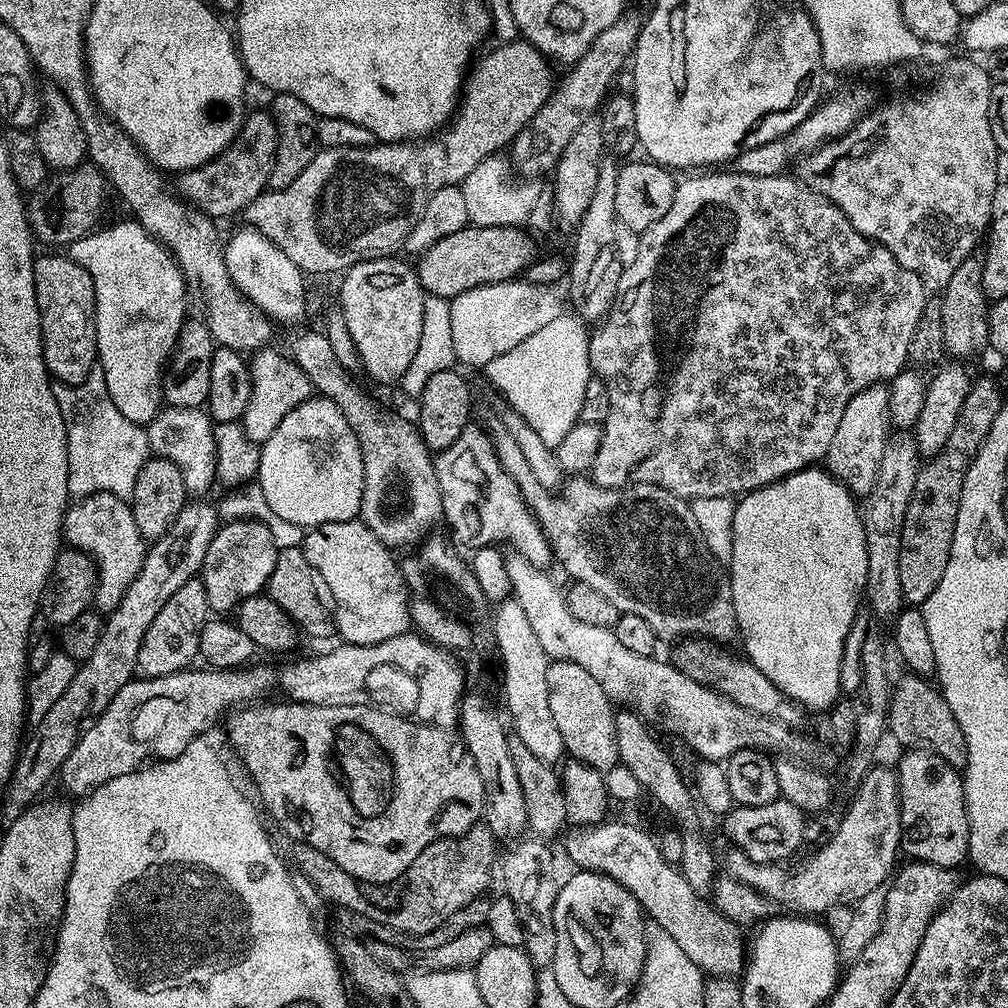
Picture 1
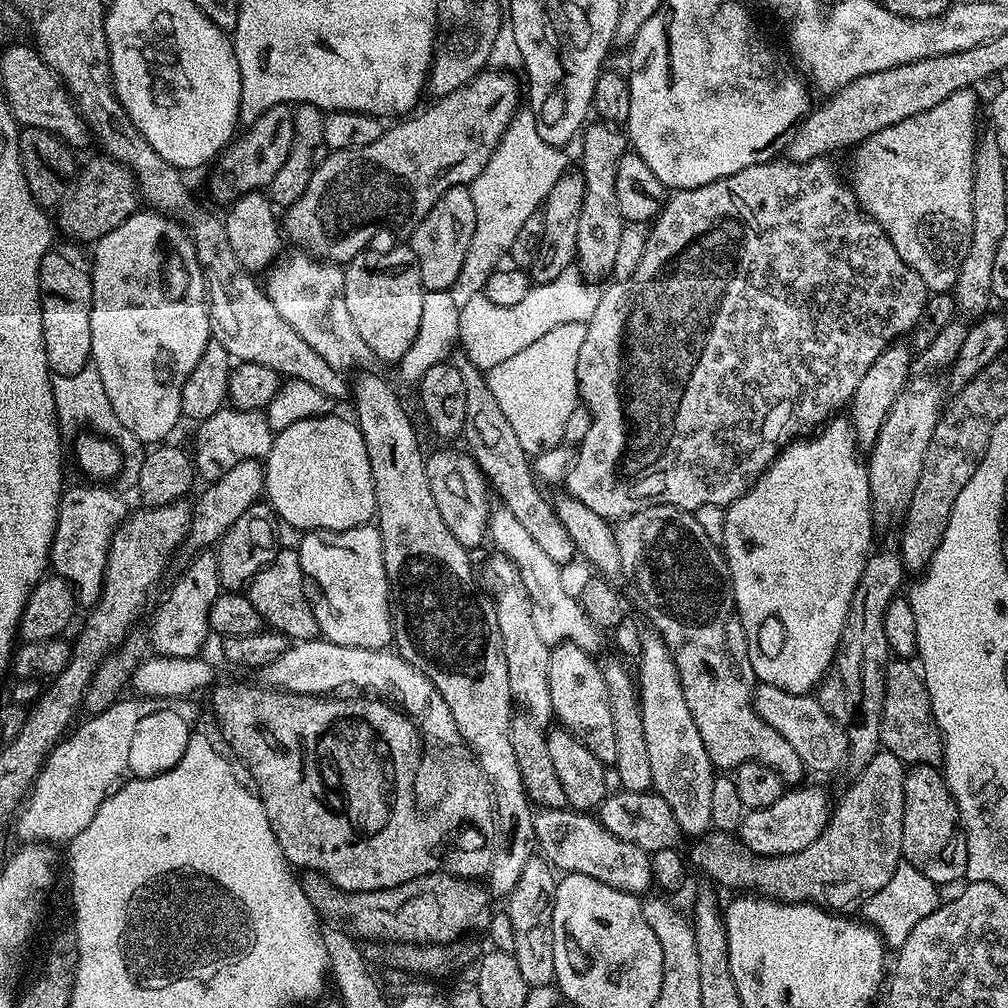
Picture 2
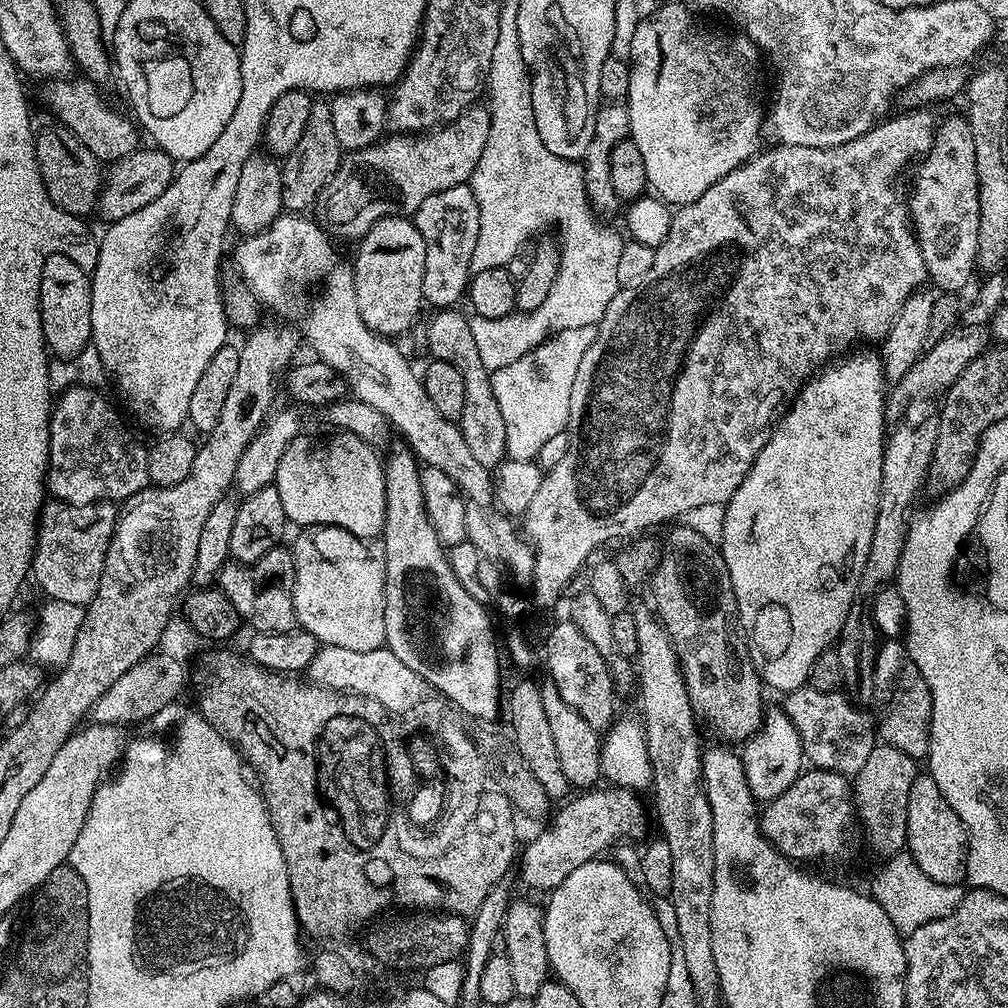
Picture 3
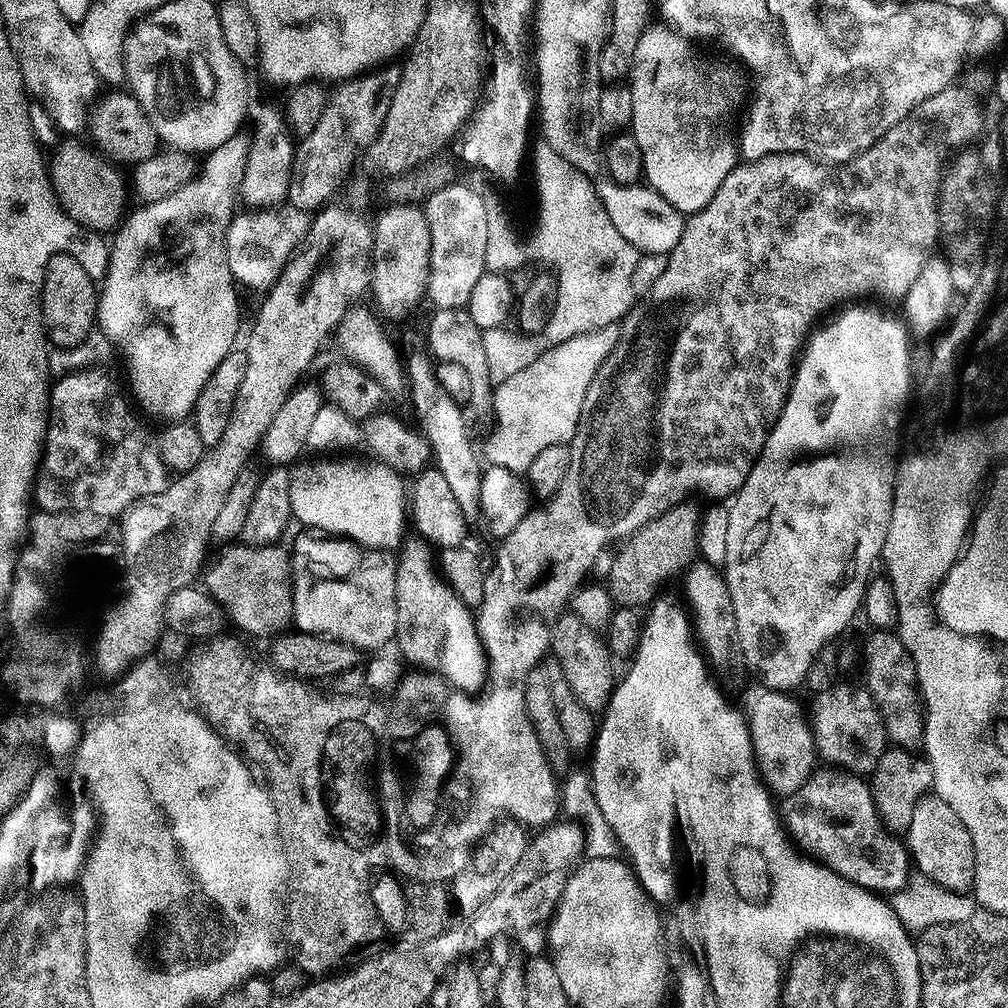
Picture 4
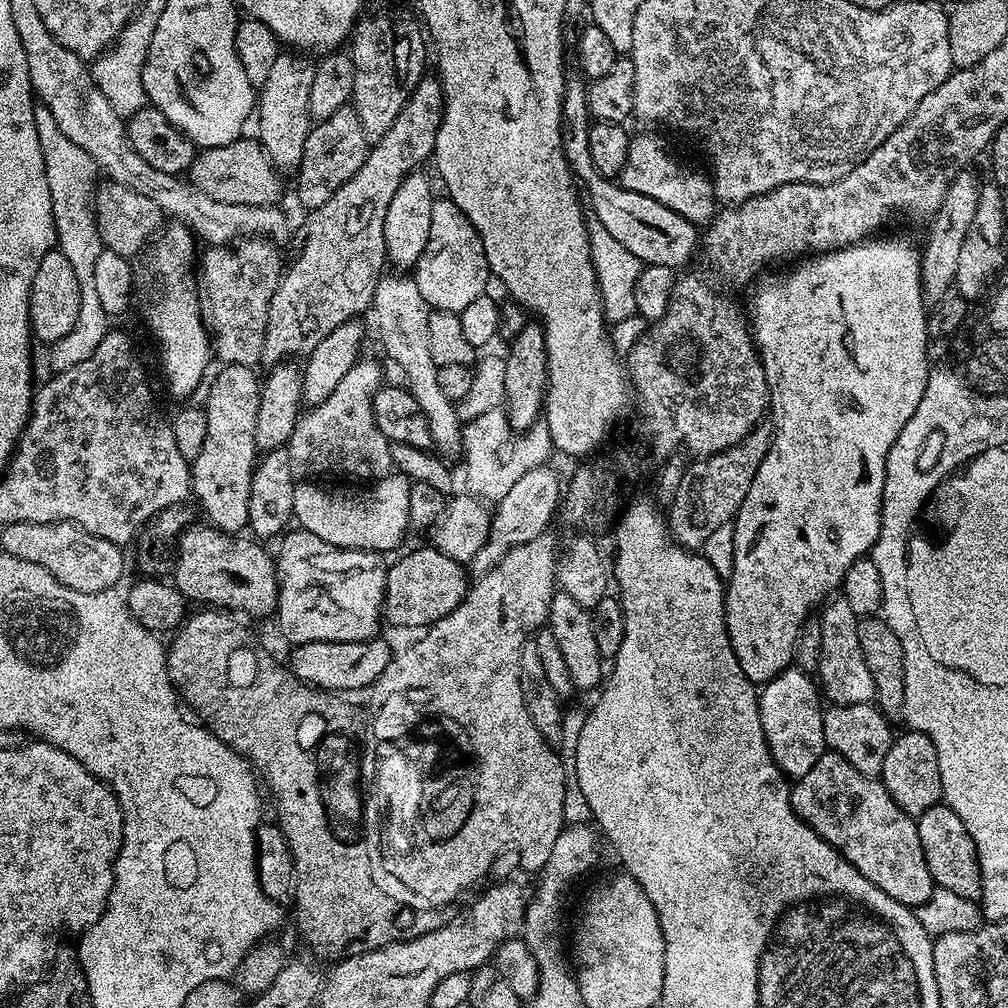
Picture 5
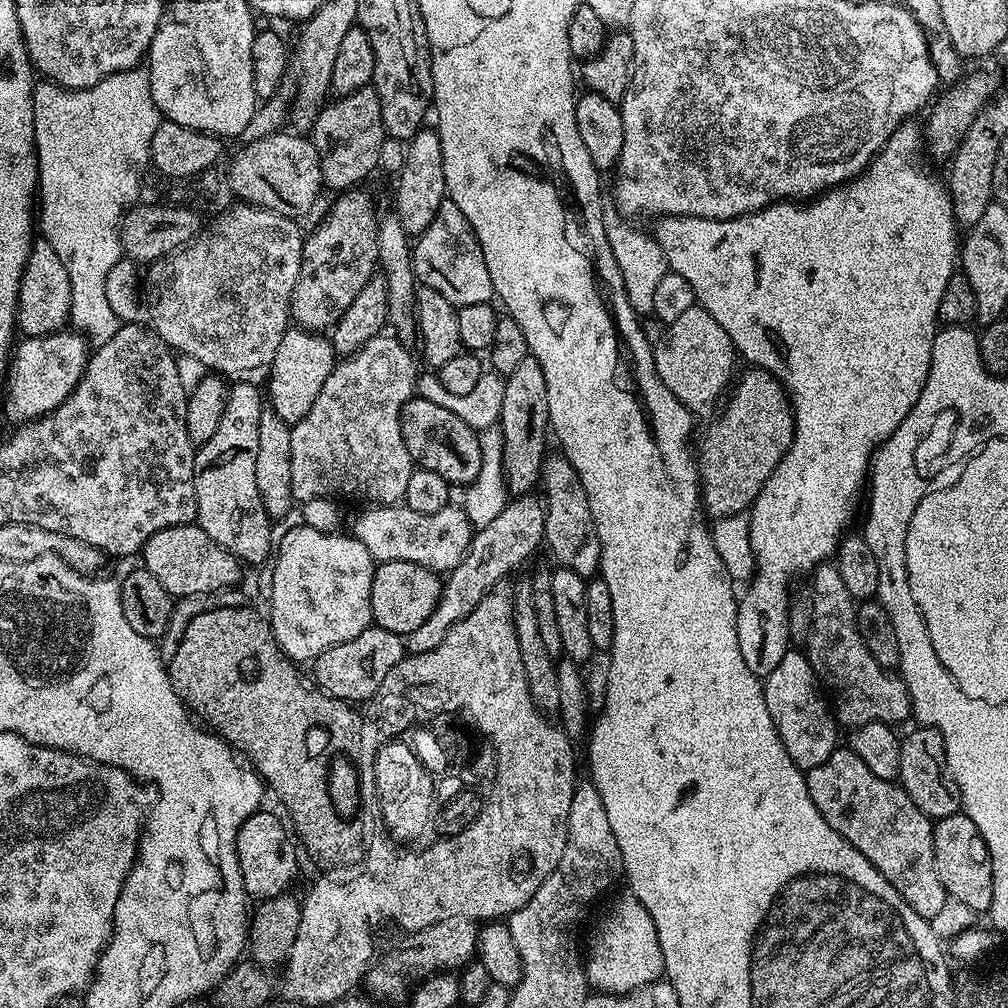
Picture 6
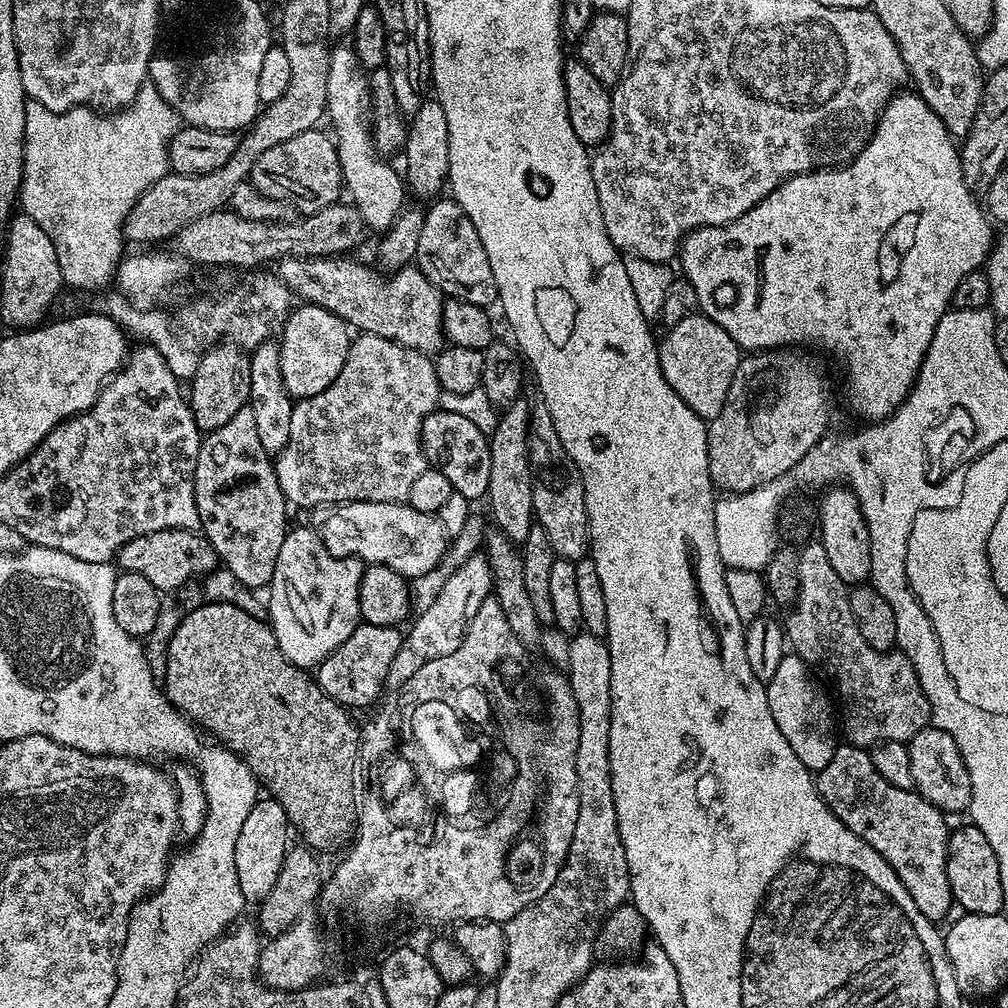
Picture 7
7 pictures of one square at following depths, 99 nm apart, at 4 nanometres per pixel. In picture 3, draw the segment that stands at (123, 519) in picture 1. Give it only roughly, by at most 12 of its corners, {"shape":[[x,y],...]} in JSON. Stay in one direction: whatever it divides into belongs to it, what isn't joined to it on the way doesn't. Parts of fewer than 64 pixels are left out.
{"shape":[[45,503],[31,579],[87,606],[116,530],[115,503]]}

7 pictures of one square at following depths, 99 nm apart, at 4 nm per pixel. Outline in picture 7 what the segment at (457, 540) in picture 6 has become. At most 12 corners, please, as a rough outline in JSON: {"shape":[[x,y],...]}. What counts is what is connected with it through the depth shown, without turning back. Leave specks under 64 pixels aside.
{"shape":[[406,502],[311,509],[330,554],[434,570],[450,537]]}

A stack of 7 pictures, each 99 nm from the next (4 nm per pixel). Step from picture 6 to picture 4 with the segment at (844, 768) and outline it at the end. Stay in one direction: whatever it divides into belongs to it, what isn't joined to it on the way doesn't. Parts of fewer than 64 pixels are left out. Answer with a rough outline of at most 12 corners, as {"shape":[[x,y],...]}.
{"shape":[[837,766],[783,797],[788,835],[877,894],[907,887],[908,845],[869,781]]}

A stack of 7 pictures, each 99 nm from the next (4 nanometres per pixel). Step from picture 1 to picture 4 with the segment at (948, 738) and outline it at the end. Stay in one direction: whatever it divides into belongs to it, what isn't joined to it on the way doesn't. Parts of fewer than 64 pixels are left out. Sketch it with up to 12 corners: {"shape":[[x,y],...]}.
{"shape":[[895,631],[864,644],[866,687],[895,747],[919,749],[924,713]]}

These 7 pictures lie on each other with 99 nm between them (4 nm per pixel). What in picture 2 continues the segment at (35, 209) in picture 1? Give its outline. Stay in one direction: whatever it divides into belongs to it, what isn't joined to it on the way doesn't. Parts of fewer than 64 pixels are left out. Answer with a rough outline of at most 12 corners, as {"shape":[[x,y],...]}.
{"shape":[[96,154],[54,224],[101,240],[141,203],[125,164]]}

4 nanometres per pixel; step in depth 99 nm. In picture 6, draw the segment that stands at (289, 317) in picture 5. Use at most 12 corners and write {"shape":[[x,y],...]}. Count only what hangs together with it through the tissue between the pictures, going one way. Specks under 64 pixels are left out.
{"shape":[[348,190],[307,233],[291,319],[328,330],[377,275],[376,204]]}

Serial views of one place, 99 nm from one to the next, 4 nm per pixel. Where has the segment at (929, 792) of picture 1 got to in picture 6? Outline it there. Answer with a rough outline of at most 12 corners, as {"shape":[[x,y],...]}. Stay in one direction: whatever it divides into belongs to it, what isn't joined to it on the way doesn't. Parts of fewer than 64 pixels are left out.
{"shape":[[963,811],[935,821],[944,891],[975,914],[994,902],[990,854]]}

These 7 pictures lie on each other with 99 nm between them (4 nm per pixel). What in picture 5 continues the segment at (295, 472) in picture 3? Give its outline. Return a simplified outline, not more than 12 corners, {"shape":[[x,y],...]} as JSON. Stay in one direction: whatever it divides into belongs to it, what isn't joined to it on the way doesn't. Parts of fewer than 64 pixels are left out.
{"shape":[[403,474],[361,496],[294,490],[295,523],[324,546],[388,554],[409,531]]}

